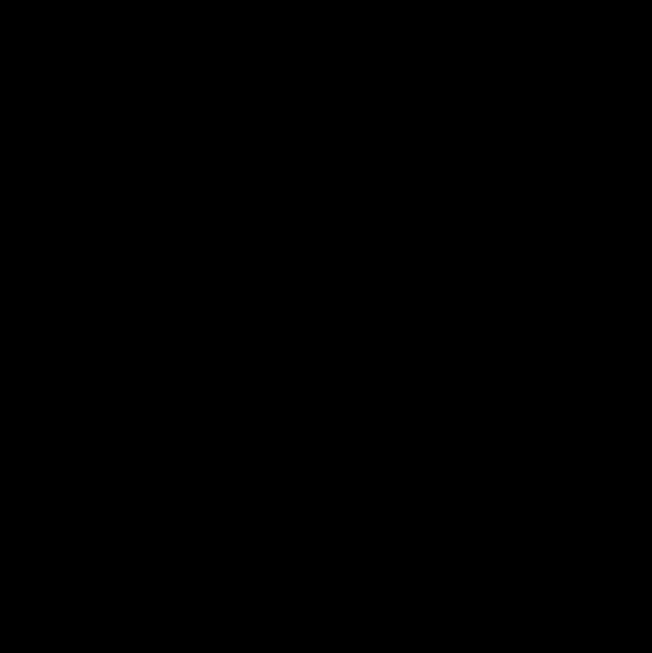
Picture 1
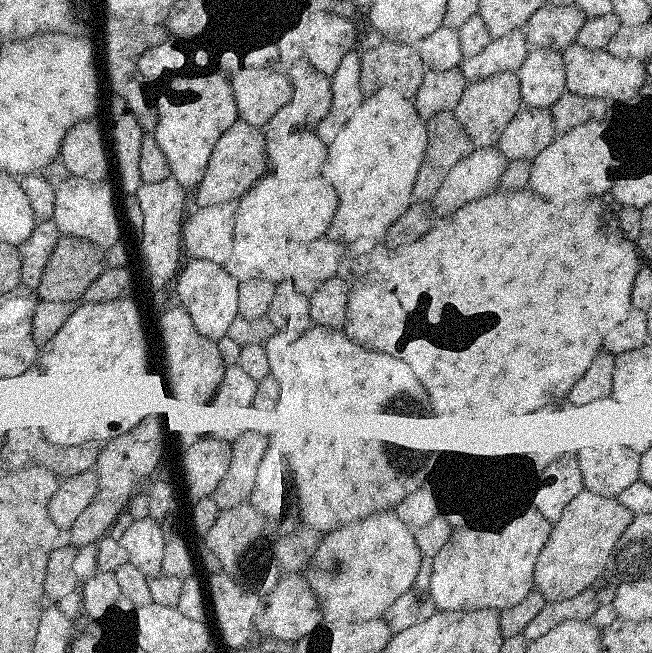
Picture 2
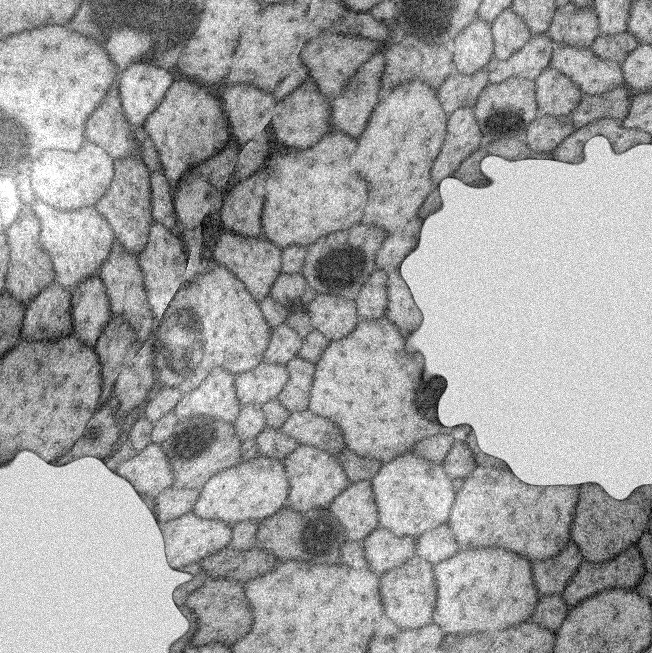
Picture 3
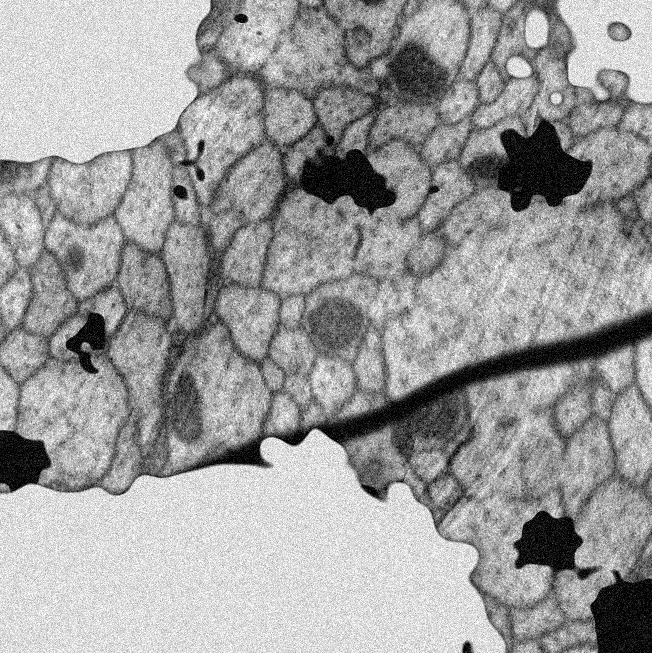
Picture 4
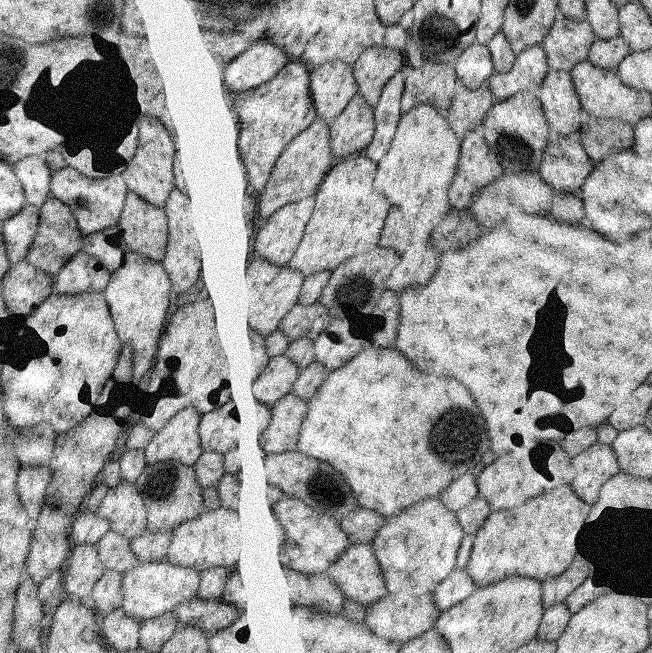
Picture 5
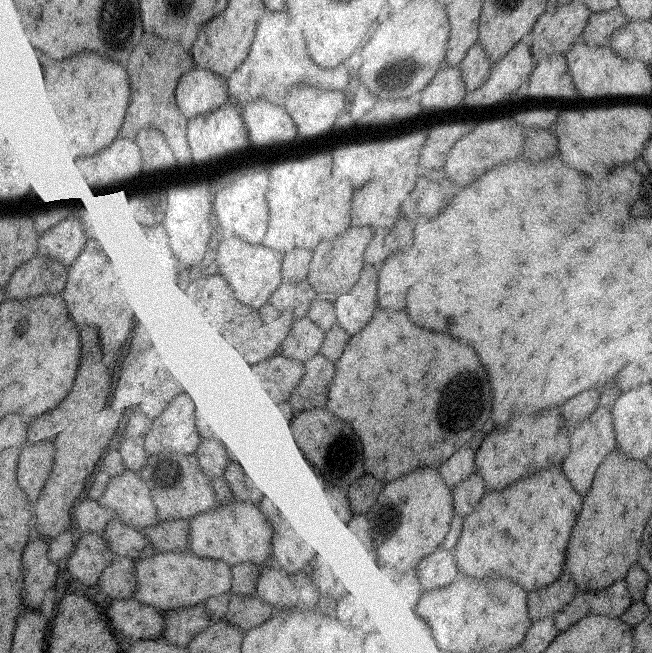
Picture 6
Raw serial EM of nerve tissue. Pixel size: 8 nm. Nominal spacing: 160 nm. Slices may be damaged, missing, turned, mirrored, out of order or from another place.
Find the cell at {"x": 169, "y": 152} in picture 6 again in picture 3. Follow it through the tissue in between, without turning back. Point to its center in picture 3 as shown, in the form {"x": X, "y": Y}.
{"x": 128, "y": 208}

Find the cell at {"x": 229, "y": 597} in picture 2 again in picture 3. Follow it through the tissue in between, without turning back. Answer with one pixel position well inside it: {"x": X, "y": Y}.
{"x": 316, "y": 478}

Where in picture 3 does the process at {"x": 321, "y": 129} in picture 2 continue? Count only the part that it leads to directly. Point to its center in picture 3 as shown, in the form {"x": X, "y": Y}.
{"x": 352, "y": 109}

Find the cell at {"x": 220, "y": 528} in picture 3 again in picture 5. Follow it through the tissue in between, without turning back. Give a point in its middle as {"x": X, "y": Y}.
{"x": 150, "y": 590}

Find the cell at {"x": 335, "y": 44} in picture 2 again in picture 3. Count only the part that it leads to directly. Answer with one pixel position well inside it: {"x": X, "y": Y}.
{"x": 332, "y": 56}

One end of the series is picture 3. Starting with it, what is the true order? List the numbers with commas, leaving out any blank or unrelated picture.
3, 4, 5, 6, 2

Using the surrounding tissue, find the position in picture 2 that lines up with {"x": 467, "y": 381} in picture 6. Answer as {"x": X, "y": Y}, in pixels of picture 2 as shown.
{"x": 411, "y": 391}

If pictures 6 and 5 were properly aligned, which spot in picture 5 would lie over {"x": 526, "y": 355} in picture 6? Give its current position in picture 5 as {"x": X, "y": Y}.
{"x": 512, "y": 401}

